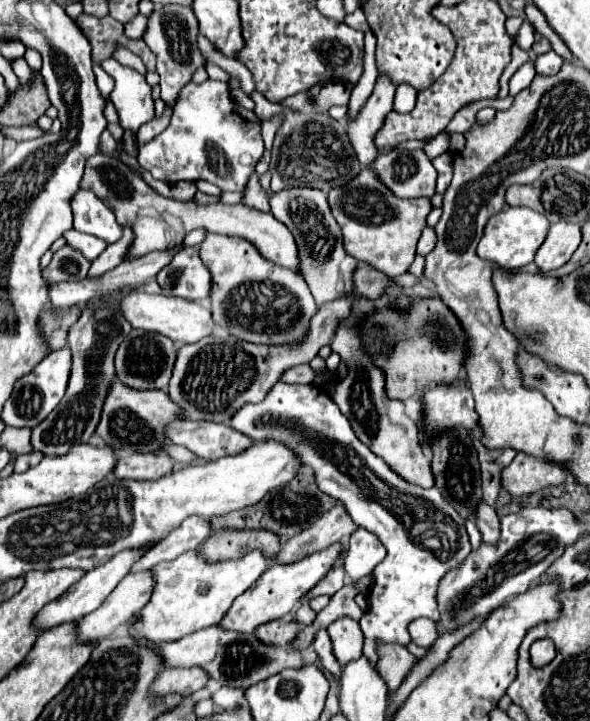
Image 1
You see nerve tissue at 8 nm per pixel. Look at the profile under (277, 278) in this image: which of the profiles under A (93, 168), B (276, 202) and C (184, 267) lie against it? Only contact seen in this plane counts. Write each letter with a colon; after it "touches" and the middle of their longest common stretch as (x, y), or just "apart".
A: touches (257, 250)
B: touches (309, 290)
C: touches (207, 268)

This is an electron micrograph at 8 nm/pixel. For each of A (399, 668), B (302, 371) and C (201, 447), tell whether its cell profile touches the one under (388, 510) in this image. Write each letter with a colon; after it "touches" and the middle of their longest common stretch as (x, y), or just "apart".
A: touches (387, 645)
B: touches (296, 383)
C: touches (241, 433)

